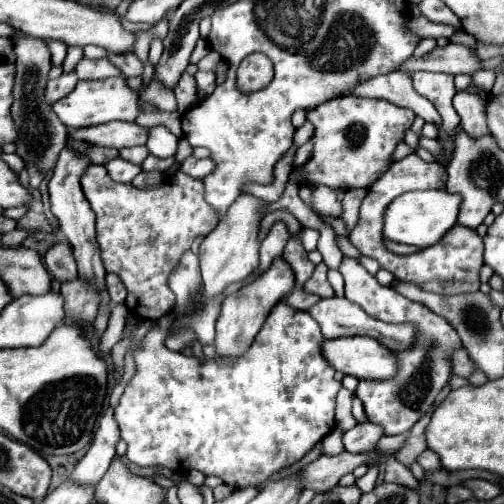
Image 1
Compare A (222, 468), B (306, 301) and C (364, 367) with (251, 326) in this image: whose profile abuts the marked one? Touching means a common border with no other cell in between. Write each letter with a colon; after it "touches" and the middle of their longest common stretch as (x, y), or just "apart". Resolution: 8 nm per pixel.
A: touches (258, 332)
B: touches (289, 292)
C: apart

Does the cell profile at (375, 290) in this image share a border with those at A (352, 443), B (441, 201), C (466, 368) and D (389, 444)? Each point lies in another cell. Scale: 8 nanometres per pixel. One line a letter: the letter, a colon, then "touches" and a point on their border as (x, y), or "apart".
A: touches (378, 424)
B: apart
C: touches (451, 360)
D: touches (395, 435)

